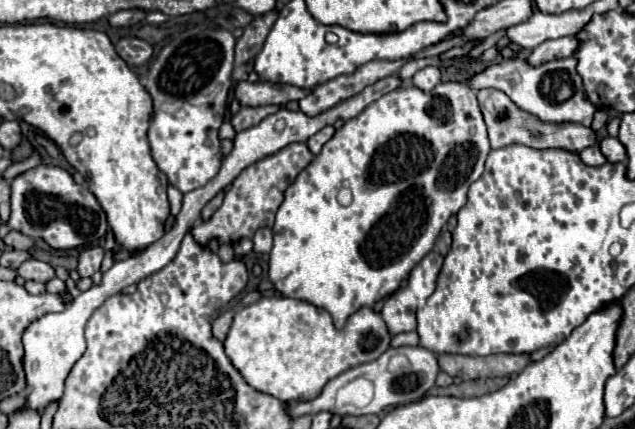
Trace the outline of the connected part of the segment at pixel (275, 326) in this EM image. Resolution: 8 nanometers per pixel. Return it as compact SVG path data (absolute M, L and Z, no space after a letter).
M261 297L235 313L223 345L233 367L255 391L291 401L317 397L321 385L353 365L373 361L389 349L389 341L391 335L373 309L359 309L339 331L325 309L289 297Z

